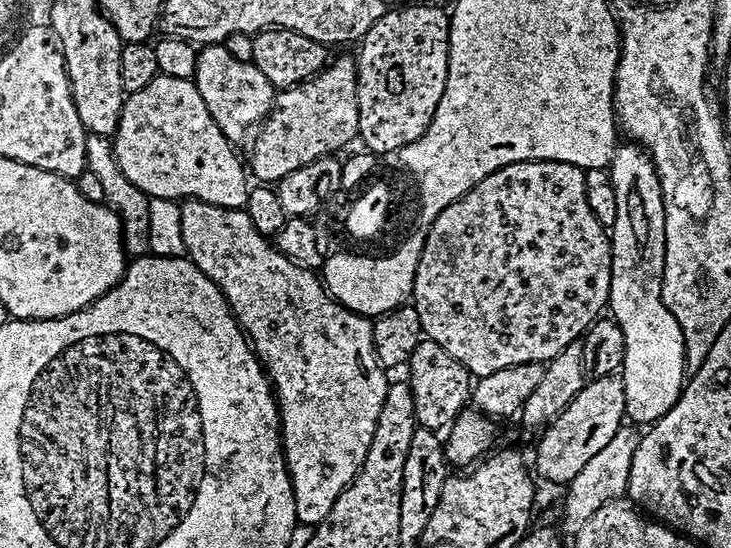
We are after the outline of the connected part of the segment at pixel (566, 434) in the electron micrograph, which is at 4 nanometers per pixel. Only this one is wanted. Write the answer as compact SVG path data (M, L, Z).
M616 374L589 379L581 392L566 405L560 415L543 429L544 437L541 438L540 445L536 448L535 475L539 479L541 476L544 480L553 480L561 486L567 485L578 474L578 470L582 470L582 466L586 466L586 462L590 462L590 458L594 458L594 454L598 454L598 450L602 450L602 446L606 446L606 442L614 438L614 434L620 431L625 420L623 379Z

